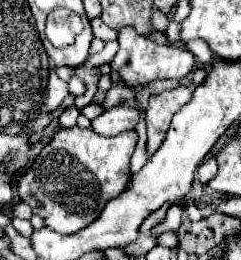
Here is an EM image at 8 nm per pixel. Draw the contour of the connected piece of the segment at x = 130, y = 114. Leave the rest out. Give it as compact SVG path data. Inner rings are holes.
M114 107L92 121L92 129L104 137L114 137L122 131L134 129L140 121L140 111L134 107Z

